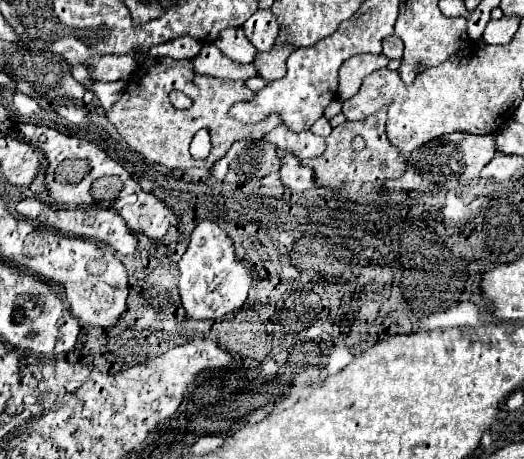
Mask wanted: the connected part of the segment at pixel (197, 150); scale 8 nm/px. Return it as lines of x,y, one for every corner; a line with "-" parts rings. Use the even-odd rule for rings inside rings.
206,129
198,131
190,144
190,153
195,159
203,160
211,151
211,140

